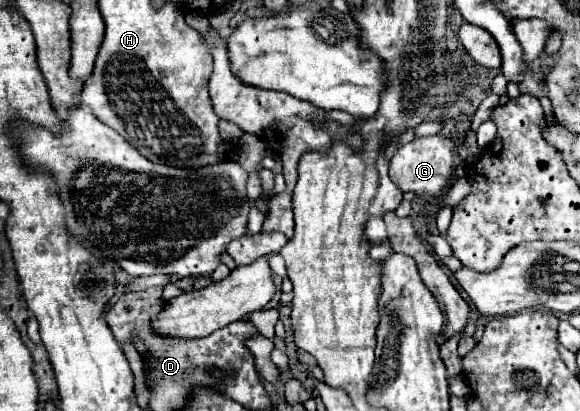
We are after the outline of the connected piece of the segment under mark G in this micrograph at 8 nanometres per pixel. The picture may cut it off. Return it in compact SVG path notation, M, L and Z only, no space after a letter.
M434 135L434 137L416 137L414 141L402 145L390 163L390 179L402 189L412 191L416 195L432 195L440 197L454 175L452 163L456 159L456 143L454 139Z

